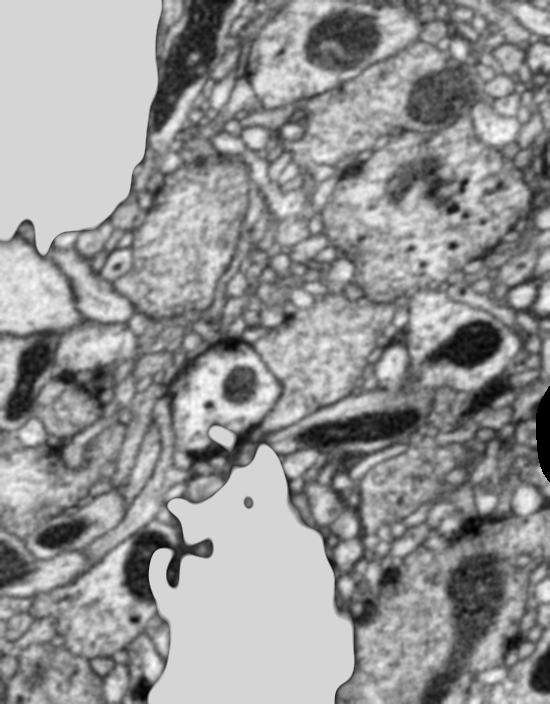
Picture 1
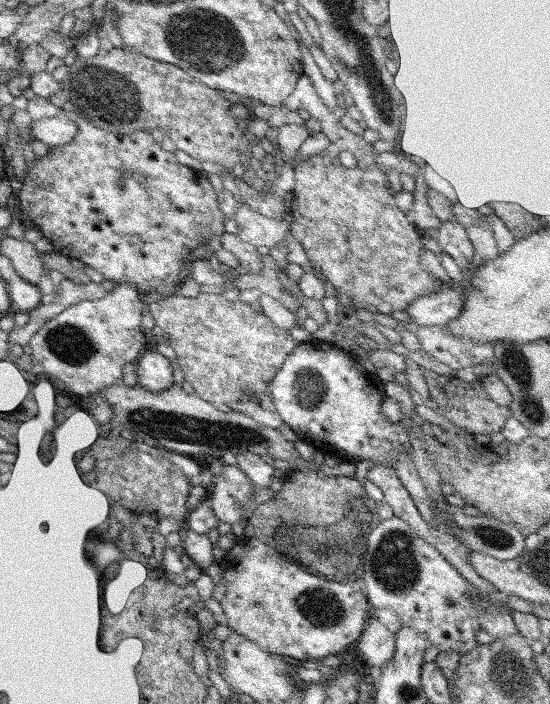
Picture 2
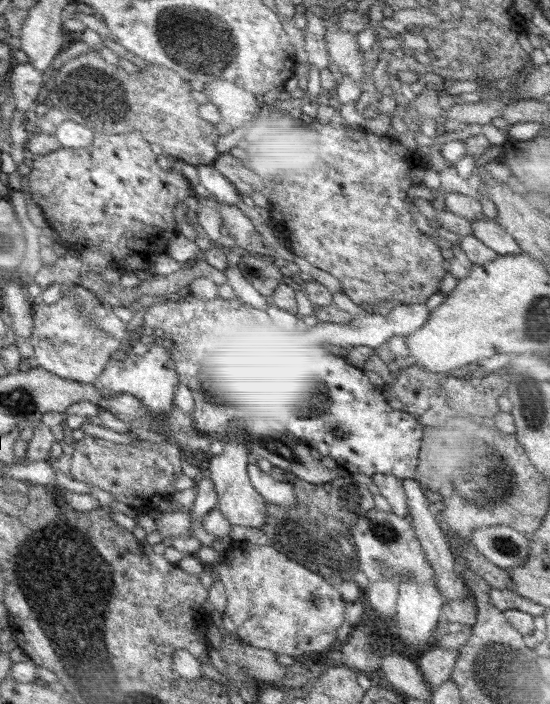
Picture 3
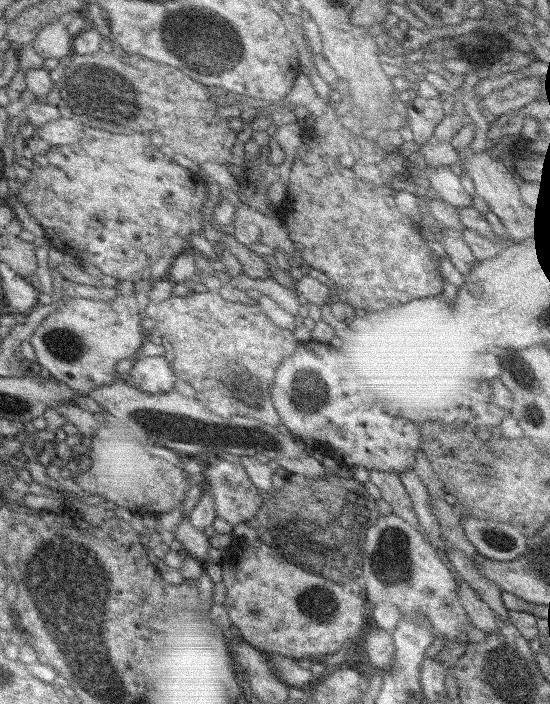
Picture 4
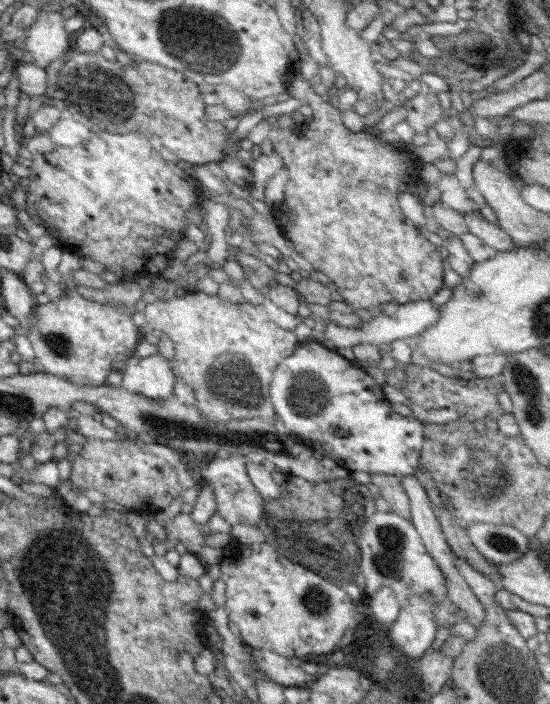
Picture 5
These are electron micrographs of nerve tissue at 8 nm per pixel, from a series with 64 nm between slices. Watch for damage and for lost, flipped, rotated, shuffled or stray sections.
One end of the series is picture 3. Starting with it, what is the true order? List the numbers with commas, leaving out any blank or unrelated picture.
3, 5, 4, 2, 1

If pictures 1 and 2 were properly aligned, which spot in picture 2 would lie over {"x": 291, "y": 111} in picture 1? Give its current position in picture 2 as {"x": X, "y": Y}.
{"x": 258, "y": 111}

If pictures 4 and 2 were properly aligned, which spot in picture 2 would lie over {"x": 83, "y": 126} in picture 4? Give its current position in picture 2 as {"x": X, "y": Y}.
{"x": 83, "y": 126}

